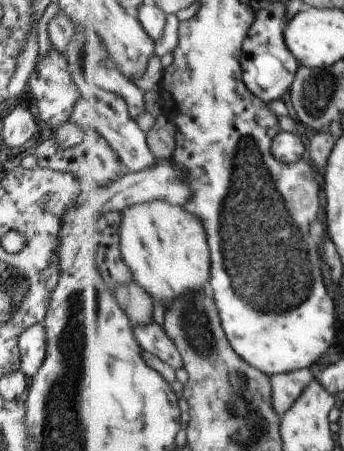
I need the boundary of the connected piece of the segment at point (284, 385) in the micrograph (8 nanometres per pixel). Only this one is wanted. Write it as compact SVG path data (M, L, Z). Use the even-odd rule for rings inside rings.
M310 368L275 376L273 378L275 410L282 416L287 414L315 380L315 374Z

